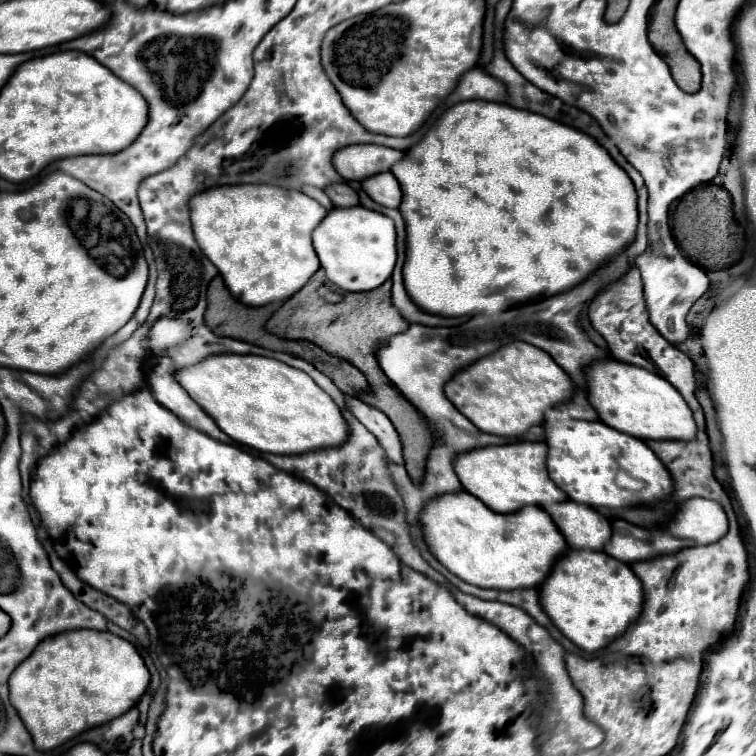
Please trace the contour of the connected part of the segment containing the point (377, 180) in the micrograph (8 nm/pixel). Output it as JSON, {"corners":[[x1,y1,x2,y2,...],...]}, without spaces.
{"corners":[[390,171,364,179,362,189,366,191,366,195,370,199,374,199,376,203,380,203,384,207,398,207,400,205,402,191,400,191,400,185,398,185,396,177]]}

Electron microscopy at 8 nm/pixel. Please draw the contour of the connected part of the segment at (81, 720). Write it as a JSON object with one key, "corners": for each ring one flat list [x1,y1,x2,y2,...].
{"corners":[[74,629,40,641,40,645,32,651,32,655,26,657,24,663,16,667,16,671,12,671,8,679,8,691,10,703,18,711,28,733,32,735,36,749,48,751,76,737,84,729,106,723,108,719,122,715,122,711,128,711,128,707,134,707,136,701,146,691,148,683,150,673,132,643,128,643,118,635,112,635,110,631]]}

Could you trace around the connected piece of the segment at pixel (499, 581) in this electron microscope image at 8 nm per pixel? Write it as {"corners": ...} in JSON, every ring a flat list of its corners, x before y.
{"corners":[[466,491,444,493,432,497,420,511,420,525,424,533,424,541,430,553,456,577,476,587,492,587,492,589,520,589,520,587,536,587,550,573,552,563,568,549,562,533,556,529,554,521,542,507,522,507,520,511,502,515,488,509,480,499]]}

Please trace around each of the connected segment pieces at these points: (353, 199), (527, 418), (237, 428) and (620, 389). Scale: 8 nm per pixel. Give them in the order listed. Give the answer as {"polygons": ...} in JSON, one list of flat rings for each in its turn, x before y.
{"polygons":[[[332,183,324,189,324,193,330,197,334,207,354,207,360,203,358,193,346,183]],[[512,341,458,371,444,385,444,393,480,431,500,437,520,437,530,427,542,425,544,409,570,399,572,381,546,351,524,341]],[[208,355,204,361,180,369,176,381,188,391,188,395,214,419,214,423,236,443,248,445,264,453,296,455,296,451,310,451,312,447,328,447,344,439,344,419,340,419,340,409,304,371,294,369,278,359,260,355]],[[614,357,598,359,584,371,588,385,588,401,598,413,600,421,612,429,628,433,636,439,680,439,688,441,696,435,692,411,682,395,664,381,658,373,644,367,616,361]]]}

